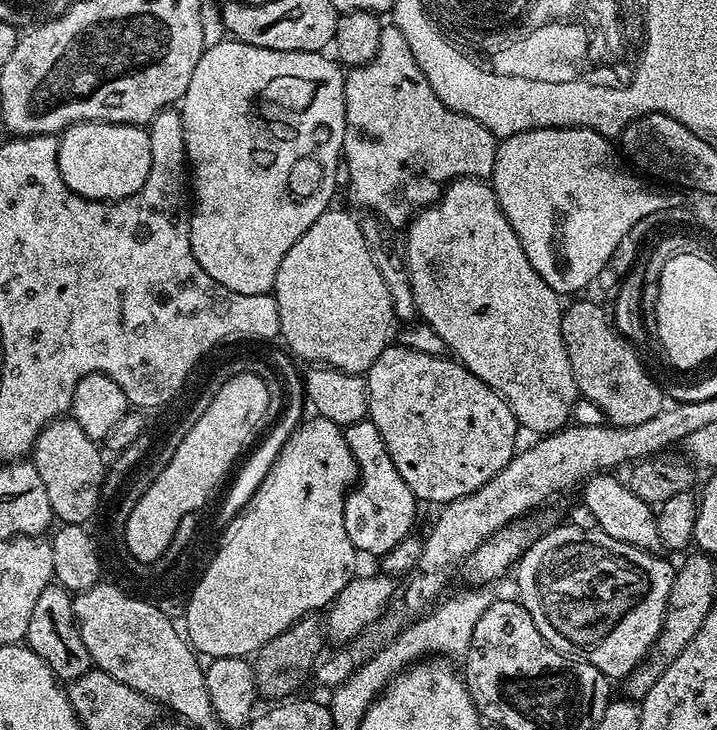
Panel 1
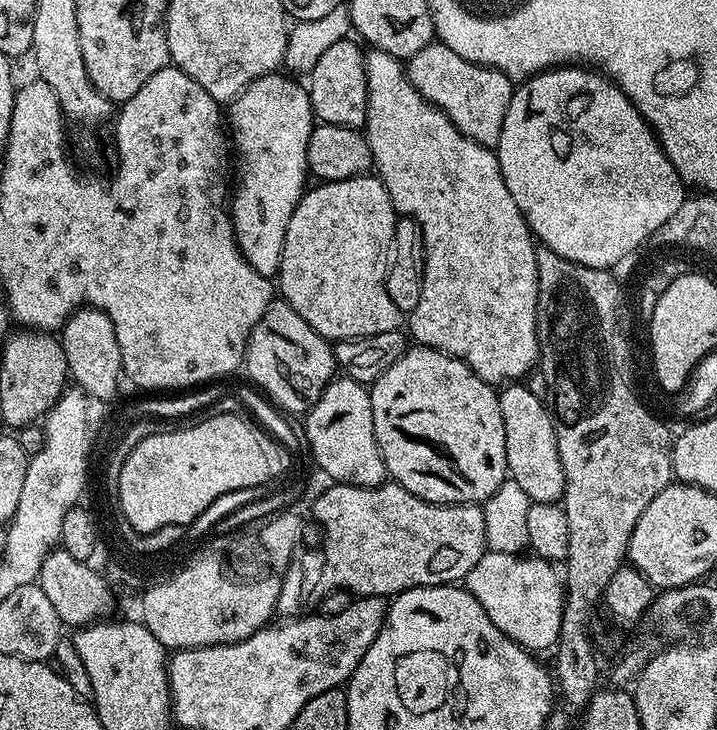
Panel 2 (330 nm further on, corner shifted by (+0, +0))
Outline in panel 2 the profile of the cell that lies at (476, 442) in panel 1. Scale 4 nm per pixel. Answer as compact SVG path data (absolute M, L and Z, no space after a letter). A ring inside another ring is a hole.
M423 346L409 347L408 351L390 366L370 385L370 406L374 414L374 434L380 447L380 453L384 459L384 465L389 477L395 483L401 484L410 494L422 498L431 504L474 504L490 499L496 490L504 483L508 476L508 463L506 462L506 430L502 422L502 410L500 409L500 398L497 389L493 385L486 383L470 366L466 366L458 358L447 356L444 352L439 352L436 348L426 348Z

